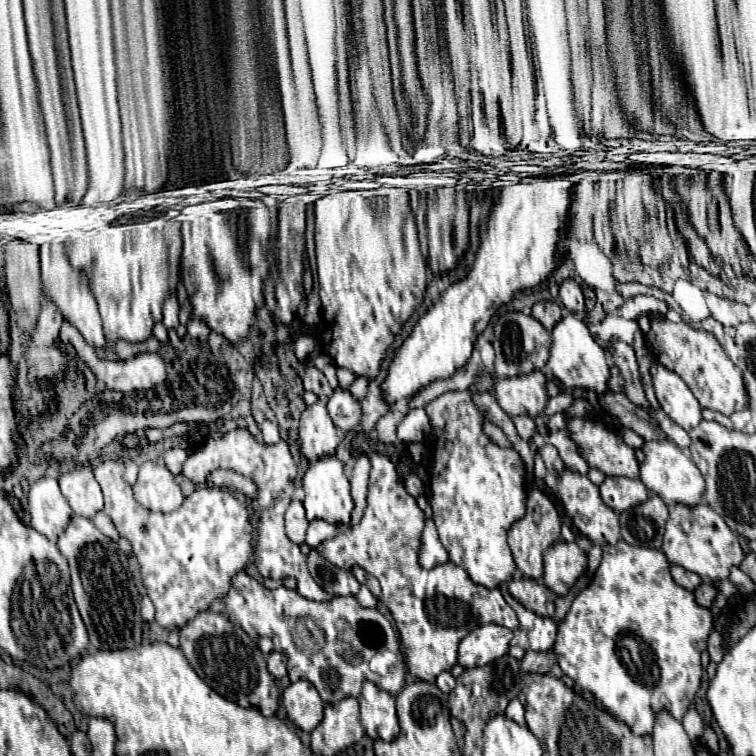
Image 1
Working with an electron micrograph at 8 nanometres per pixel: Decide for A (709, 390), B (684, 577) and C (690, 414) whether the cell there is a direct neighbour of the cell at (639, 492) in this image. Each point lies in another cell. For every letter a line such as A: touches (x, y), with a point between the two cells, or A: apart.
A: apart
B: apart
C: apart

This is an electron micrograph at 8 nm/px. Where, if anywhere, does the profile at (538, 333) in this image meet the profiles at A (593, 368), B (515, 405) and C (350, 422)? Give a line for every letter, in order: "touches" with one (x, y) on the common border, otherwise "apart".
A: touches (549, 350)
B: touches (525, 373)
C: apart

